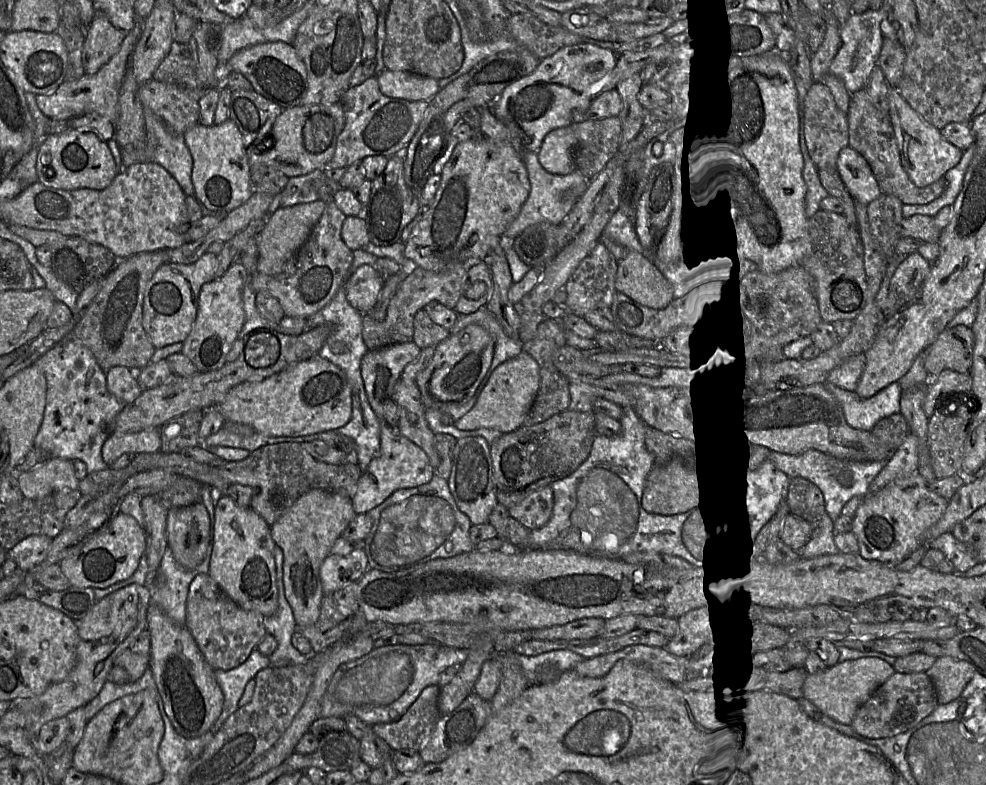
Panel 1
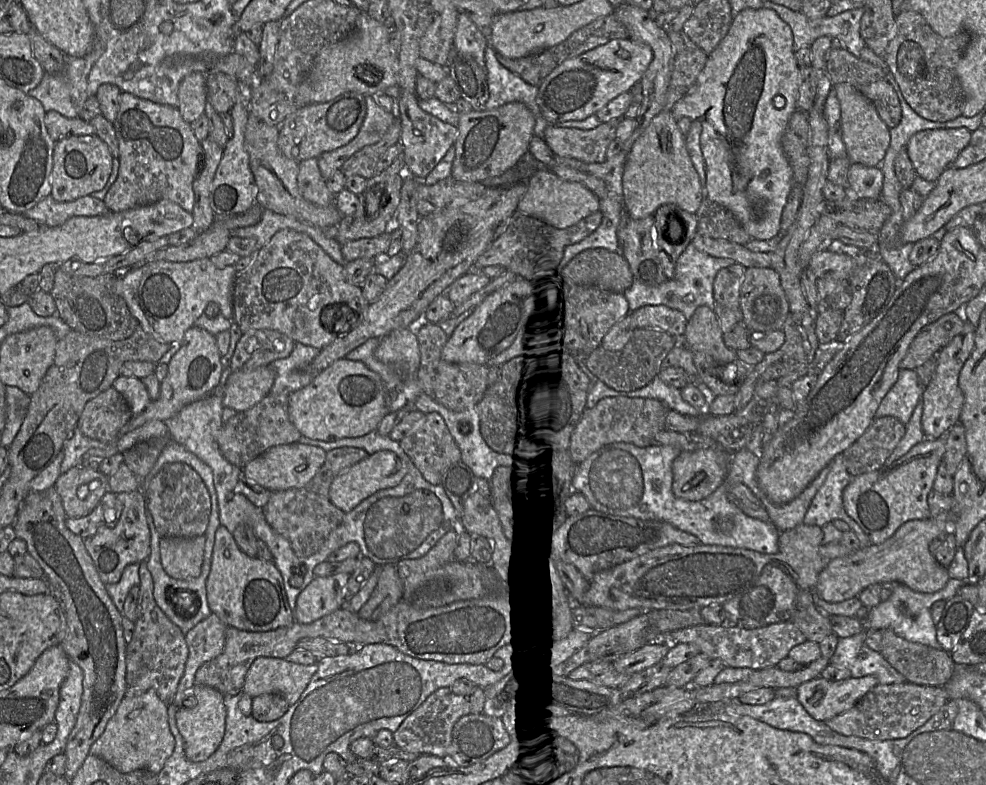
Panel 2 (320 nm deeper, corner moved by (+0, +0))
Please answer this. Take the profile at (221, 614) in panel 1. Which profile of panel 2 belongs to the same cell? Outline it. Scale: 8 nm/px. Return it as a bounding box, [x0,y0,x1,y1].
[172,613,227,707]

